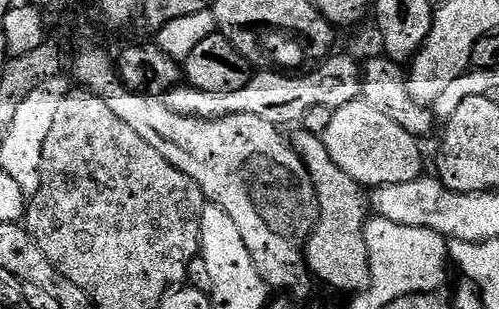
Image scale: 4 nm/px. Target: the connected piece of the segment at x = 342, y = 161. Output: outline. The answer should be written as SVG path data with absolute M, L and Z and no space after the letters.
M359 98L356 102L348 102L348 106L333 109L329 116L326 132L321 133L324 146L328 146L332 162L357 184L373 190L385 184L412 182L423 175L419 137L408 134L404 126L391 122L385 114L379 114L366 100Z

